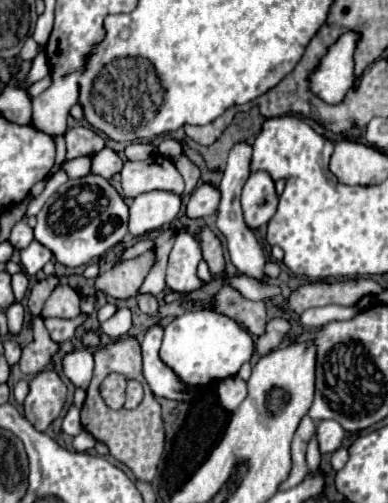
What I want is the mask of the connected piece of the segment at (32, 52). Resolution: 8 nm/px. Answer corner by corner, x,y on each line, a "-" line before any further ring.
29,37
29,39
25,41
21,53
19,53
19,59
21,59
21,61
31,61
35,55
37,55
37,43
35,43
33,37

